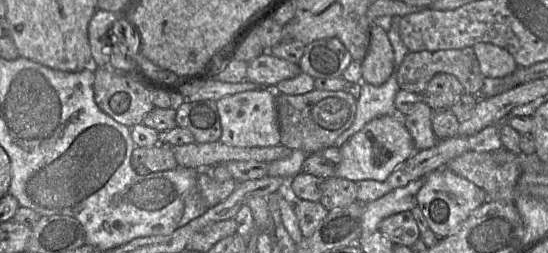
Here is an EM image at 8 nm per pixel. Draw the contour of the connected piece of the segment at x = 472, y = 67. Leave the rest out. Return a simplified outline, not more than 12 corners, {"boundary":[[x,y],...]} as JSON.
{"boundary":[[472,47],[408,52],[402,90],[422,94],[434,75],[454,75],[479,95],[486,77]]}

